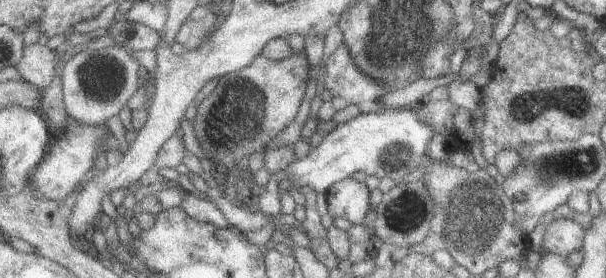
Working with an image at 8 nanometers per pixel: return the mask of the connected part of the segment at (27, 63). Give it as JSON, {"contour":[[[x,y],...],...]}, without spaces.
{"contour":[[[39,41],[26,45],[23,60],[16,67],[23,79],[45,90],[55,80],[57,68],[59,68],[57,54]]]}

